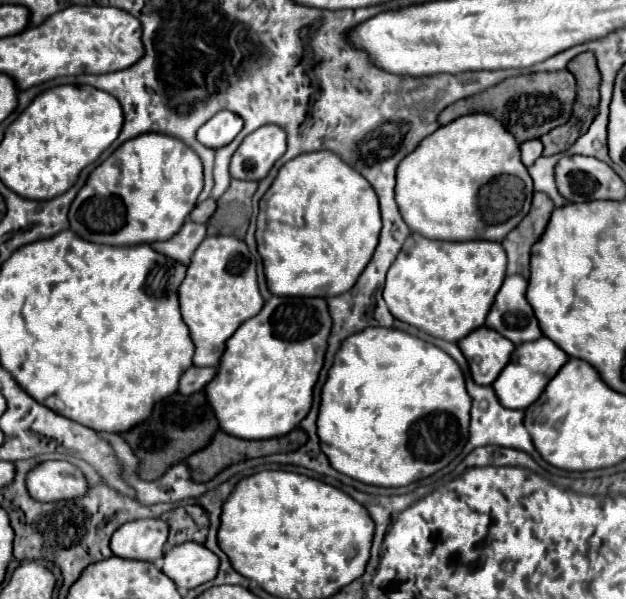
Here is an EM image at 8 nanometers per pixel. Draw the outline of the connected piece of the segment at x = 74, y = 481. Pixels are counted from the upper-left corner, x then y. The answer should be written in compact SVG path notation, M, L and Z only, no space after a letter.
M46 461L34 467L26 479L28 491L36 501L54 503L86 495L88 481L84 473L68 461Z

